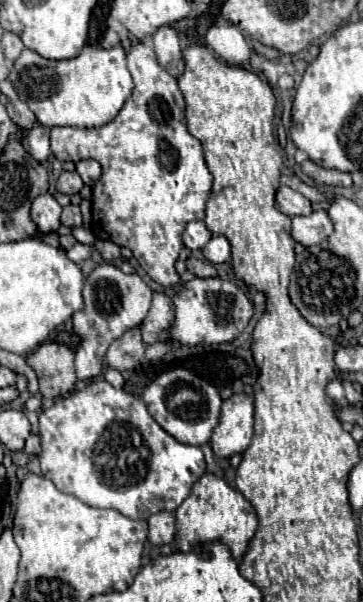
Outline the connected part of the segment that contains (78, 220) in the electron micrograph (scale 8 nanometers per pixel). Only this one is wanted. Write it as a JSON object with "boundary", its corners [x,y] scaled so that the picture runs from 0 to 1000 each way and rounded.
{"boundary":[[[182,341],[171,350],[171,374],[182,377],[220,377],[226,374],[226,354],[215,341]]]}

